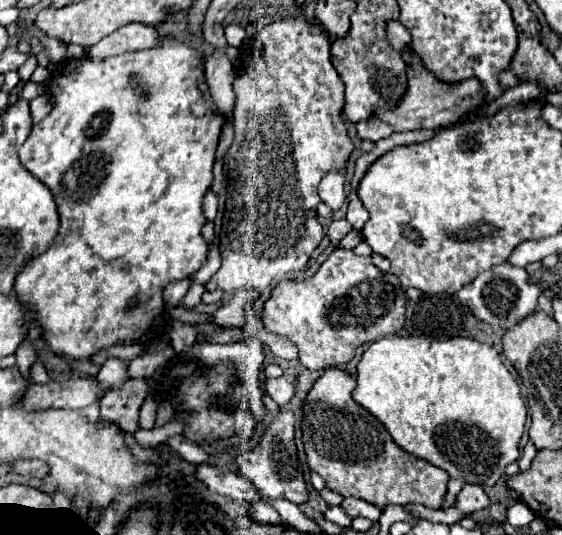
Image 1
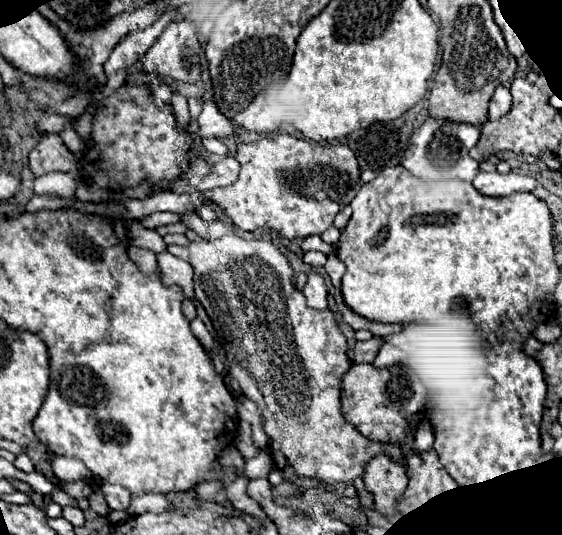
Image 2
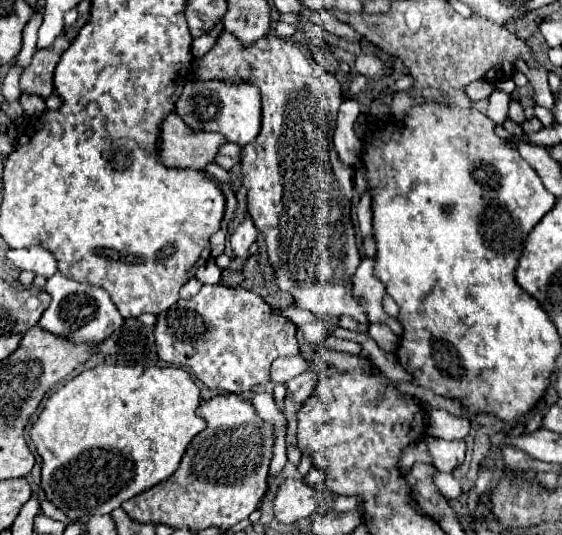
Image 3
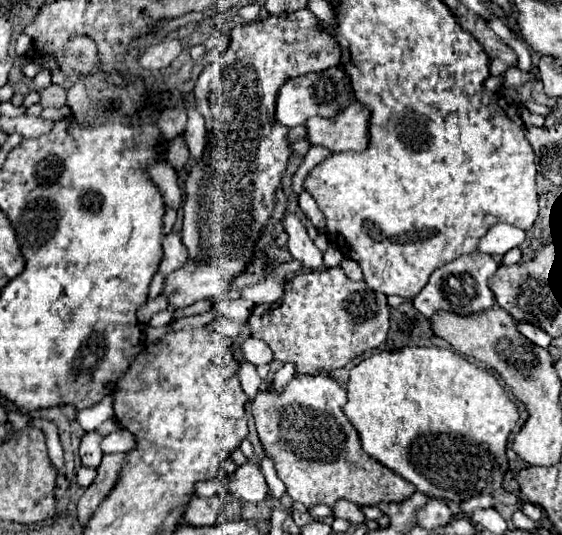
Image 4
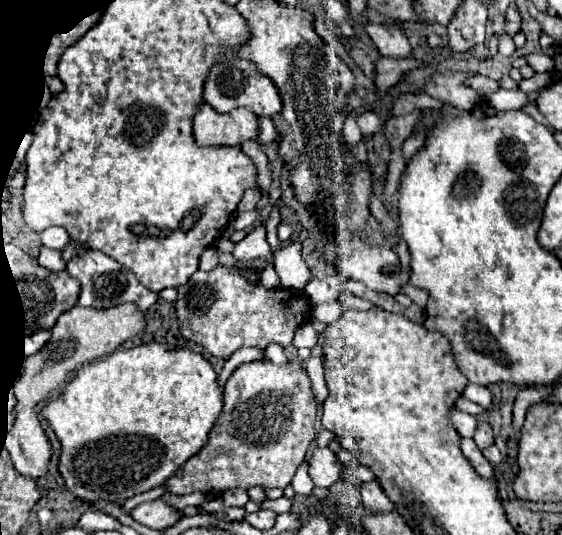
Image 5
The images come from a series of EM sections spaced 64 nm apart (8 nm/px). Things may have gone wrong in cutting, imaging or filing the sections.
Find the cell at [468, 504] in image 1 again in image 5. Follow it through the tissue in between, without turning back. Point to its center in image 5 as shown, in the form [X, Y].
[158, 516]

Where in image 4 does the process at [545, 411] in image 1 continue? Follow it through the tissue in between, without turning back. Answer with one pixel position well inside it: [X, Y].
[491, 336]

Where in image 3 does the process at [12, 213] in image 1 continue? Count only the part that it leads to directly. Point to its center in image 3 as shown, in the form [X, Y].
[556, 268]

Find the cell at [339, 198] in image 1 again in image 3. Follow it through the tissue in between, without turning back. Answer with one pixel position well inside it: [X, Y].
[241, 241]

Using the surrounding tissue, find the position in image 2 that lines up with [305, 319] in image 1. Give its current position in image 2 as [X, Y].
[253, 184]

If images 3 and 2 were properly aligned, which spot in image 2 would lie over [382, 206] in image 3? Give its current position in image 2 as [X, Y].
[193, 363]

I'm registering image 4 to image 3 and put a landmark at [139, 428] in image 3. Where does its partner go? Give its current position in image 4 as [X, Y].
[403, 411]

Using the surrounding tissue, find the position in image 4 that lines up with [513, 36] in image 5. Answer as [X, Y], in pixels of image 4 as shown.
[34, 63]

